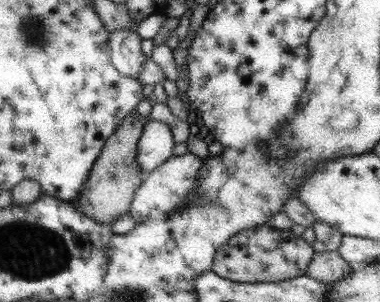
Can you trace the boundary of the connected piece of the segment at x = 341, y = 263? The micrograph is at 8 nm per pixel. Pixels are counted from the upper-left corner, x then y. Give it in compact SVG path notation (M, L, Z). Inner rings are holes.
M338 251L315 253L308 266L307 275L326 285L346 277L354 266L342 259Z

